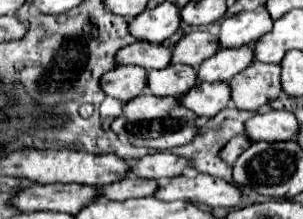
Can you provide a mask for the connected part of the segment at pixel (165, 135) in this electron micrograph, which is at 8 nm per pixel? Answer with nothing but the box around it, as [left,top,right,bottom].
[110,92,198,150]

